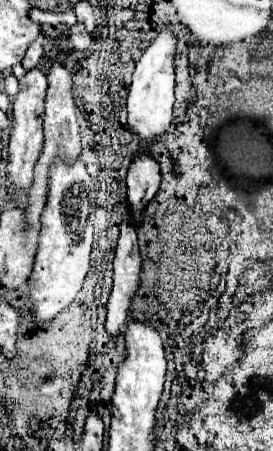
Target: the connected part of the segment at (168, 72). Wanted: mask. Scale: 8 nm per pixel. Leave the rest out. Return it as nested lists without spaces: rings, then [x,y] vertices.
[[[160,28],[160,36],[146,48],[140,62],[136,64],[132,84],[128,90],[128,130],[136,134],[142,142],[154,142],[168,132],[172,124],[172,104],[174,104],[174,54],[176,36],[170,28]]]

